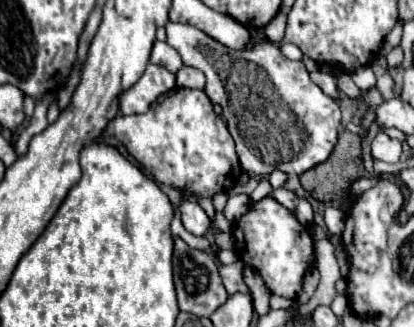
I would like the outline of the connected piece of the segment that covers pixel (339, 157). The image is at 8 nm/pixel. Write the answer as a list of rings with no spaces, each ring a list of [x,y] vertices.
[[[346,129],[340,131],[338,143],[336,143],[332,155],[322,165],[316,165],[314,169],[308,169],[306,173],[300,175],[300,183],[302,183],[304,191],[308,191],[314,199],[318,199],[322,203],[332,201],[334,199],[334,193],[336,193],[336,201],[342,201],[344,189],[348,189],[356,179],[366,177],[366,169],[362,165],[362,143],[360,141],[362,141],[360,135],[350,133]]]

